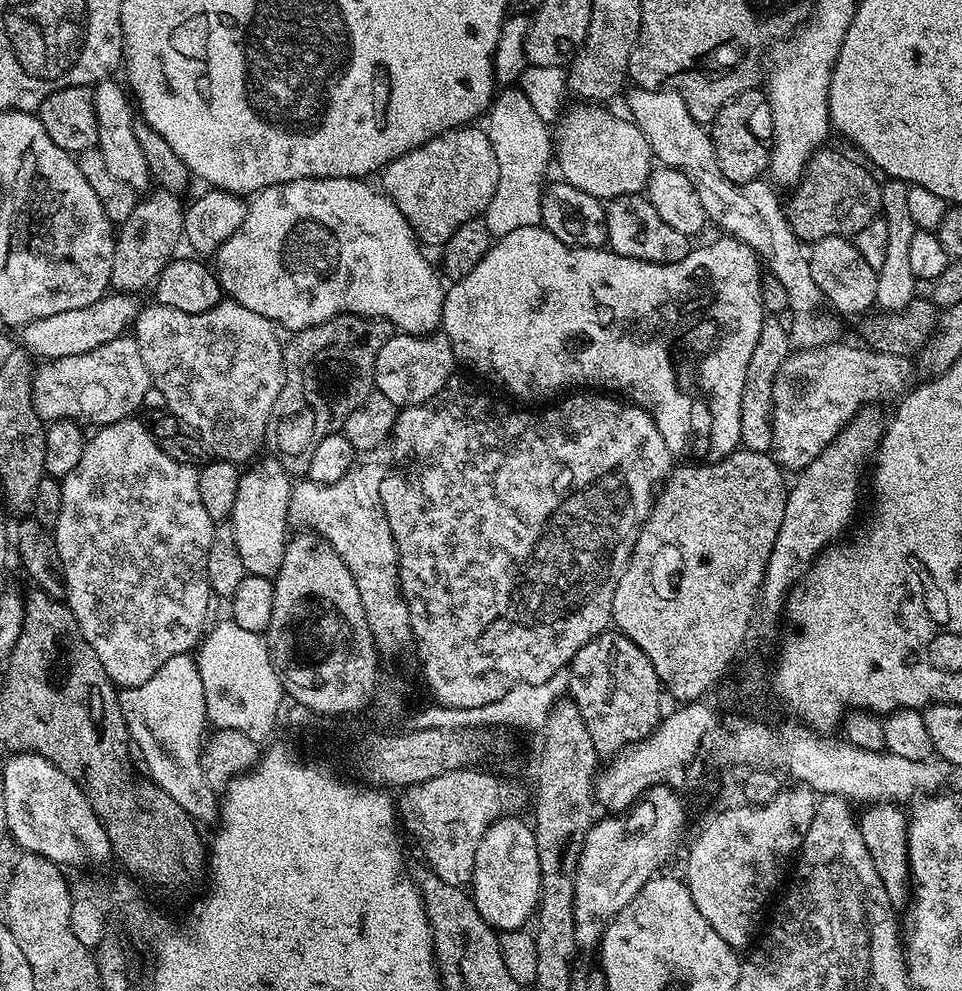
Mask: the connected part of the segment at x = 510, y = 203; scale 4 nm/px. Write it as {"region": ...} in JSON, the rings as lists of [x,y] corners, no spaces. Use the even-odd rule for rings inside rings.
{"region":[[[518,86],[501,89],[493,99],[487,116],[488,124],[485,123],[484,129],[490,138],[494,158],[498,159],[499,180],[498,190],[494,192],[482,218],[492,236],[500,239],[511,230],[540,224],[542,176],[548,162],[551,163],[554,146],[549,125],[538,116],[528,96]]]}

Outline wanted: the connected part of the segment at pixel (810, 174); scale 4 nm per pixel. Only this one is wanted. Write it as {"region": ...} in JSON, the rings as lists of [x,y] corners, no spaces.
{"region":[[[828,146],[816,149],[799,184],[795,185],[792,209],[790,206],[786,212],[794,234],[801,242],[815,242],[831,236],[855,238],[866,222],[881,215],[881,181],[876,181],[871,176],[873,173],[865,168],[840,152],[831,152]]]}

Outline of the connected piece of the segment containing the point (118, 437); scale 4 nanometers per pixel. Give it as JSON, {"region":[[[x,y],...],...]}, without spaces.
{"region":[[[140,418],[119,420],[113,424],[97,427],[97,432],[87,437],[81,461],[74,467],[73,472],[62,480],[62,508],[54,527],[56,548],[60,551],[60,561],[64,563],[66,603],[78,618],[78,626],[82,626],[86,642],[94,646],[94,654],[98,654],[106,674],[112,679],[113,684],[121,689],[142,686],[154,676],[164,662],[175,655],[191,653],[205,635],[204,619],[208,616],[208,603],[214,600],[212,583],[208,580],[208,555],[212,549],[214,521],[203,502],[200,473],[193,465],[170,458],[153,436],[149,425],[146,426],[136,419]]]}

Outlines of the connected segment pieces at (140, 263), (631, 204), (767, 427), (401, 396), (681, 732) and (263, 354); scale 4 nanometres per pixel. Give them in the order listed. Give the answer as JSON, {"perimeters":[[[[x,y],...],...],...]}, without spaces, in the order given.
{"perimeters":[[[[155,190],[147,193],[148,200],[141,199],[134,214],[119,225],[115,233],[113,272],[111,287],[125,294],[140,294],[143,288],[151,289],[160,272],[173,259],[176,243],[184,234],[185,205],[175,191]]],[[[644,194],[616,196],[607,201],[604,225],[608,228],[607,247],[626,258],[645,260],[651,264],[673,264],[686,258],[690,251],[689,237],[664,222]]],[[[776,318],[765,319],[762,334],[758,338],[758,346],[746,370],[746,386],[742,390],[742,406],[740,407],[740,444],[749,448],[751,452],[771,453],[772,451],[774,378],[782,362],[786,362],[790,354],[790,332],[787,332],[779,322],[780,320]]],[[[393,334],[378,350],[378,358],[374,366],[374,388],[375,391],[386,394],[390,402],[396,404],[397,409],[418,406],[446,382],[453,379],[452,367],[457,367],[456,351],[452,349],[452,343],[443,334],[429,334],[427,336],[409,336],[407,334]]],[[[686,702],[677,708],[679,709],[669,715],[667,713],[661,719],[660,723],[656,725],[656,731],[652,732],[651,735],[633,744],[629,744],[627,747],[615,753],[615,756],[611,759],[613,761],[610,766],[604,772],[602,770],[597,775],[593,799],[599,807],[602,805],[606,808],[605,811],[614,814],[621,813],[633,806],[654,785],[665,784],[671,786],[674,782],[682,782],[684,768],[686,768],[686,764],[688,764],[688,760],[690,760],[690,756],[694,752],[694,746],[696,746],[698,738],[702,736],[702,732],[710,724],[710,716],[715,709],[711,705],[704,705],[704,702]]],[[[231,298],[221,299],[202,314],[186,314],[186,310],[174,310],[174,306],[152,302],[149,308],[141,307],[134,325],[134,338],[142,350],[142,362],[146,362],[152,387],[162,390],[166,397],[167,411],[176,420],[180,419],[185,424],[181,425],[196,436],[209,453],[213,452],[213,457],[231,460],[237,466],[257,459],[256,451],[264,435],[267,432],[269,435],[274,420],[276,403],[284,385],[284,349],[279,334],[277,325],[271,320],[254,314],[254,310],[246,310],[246,306]]]]}

